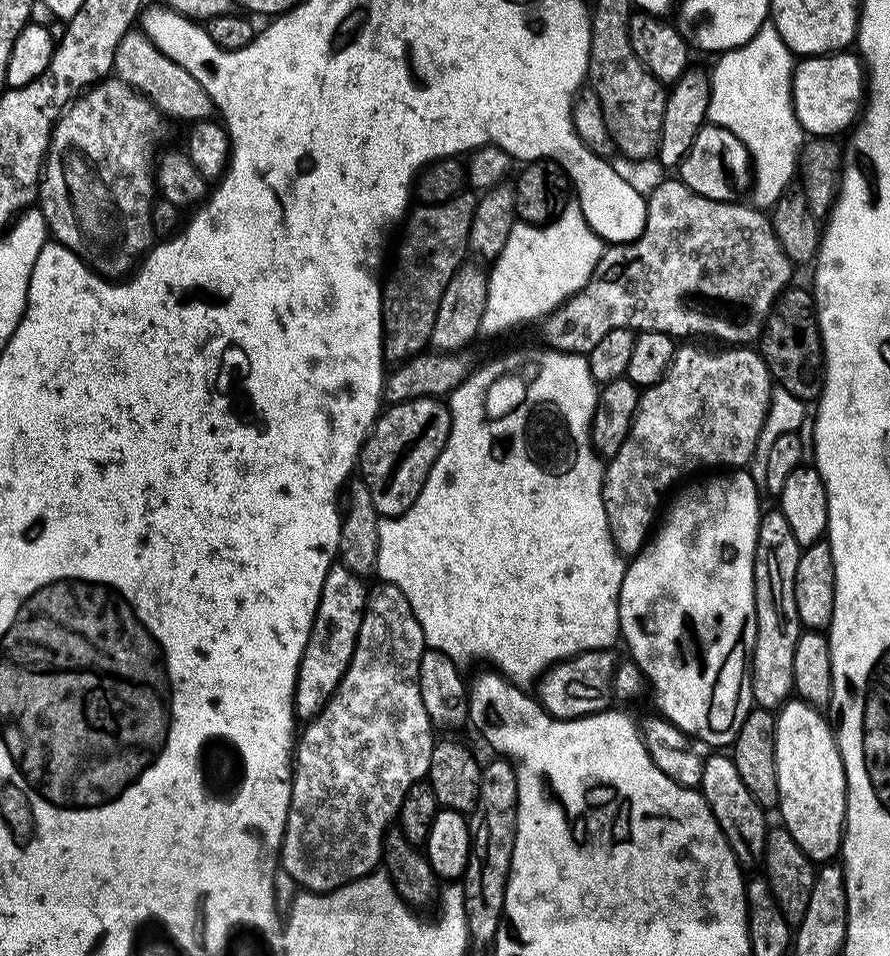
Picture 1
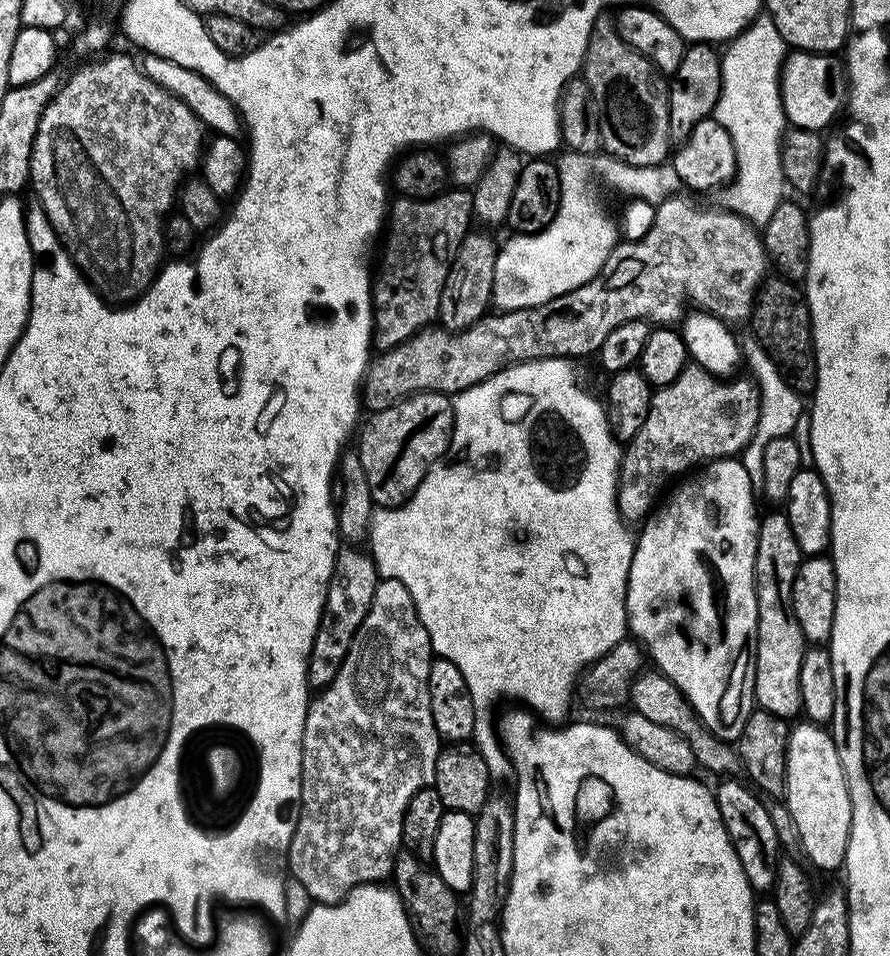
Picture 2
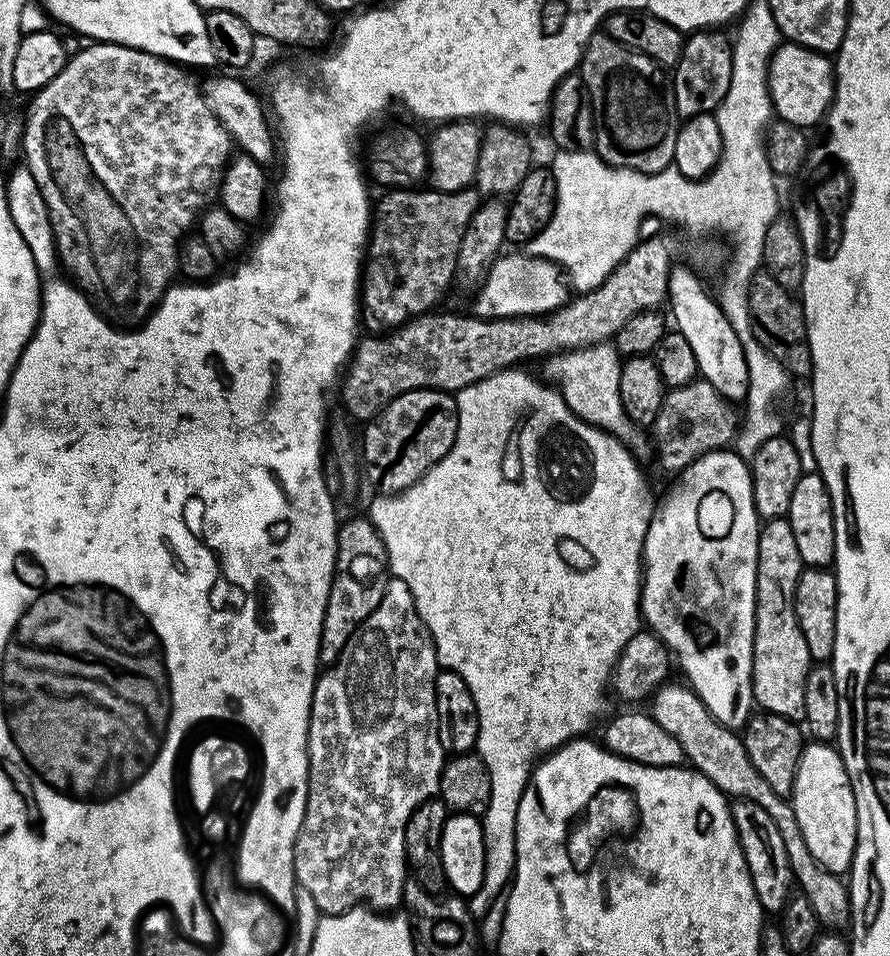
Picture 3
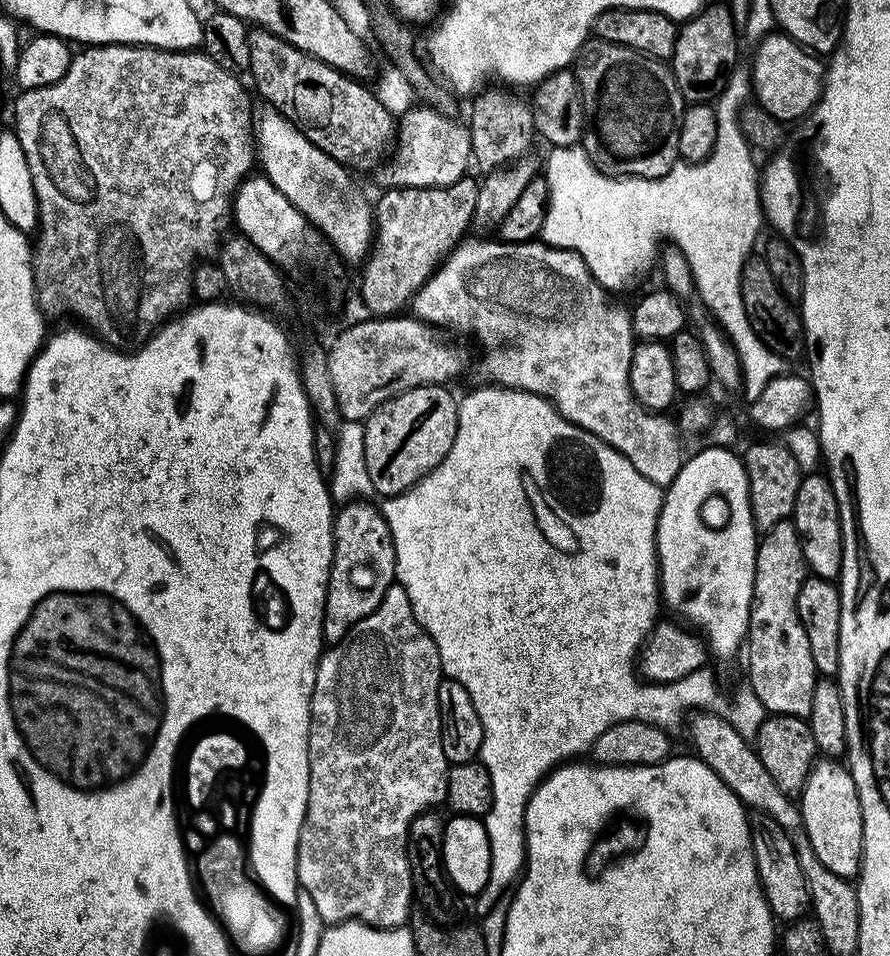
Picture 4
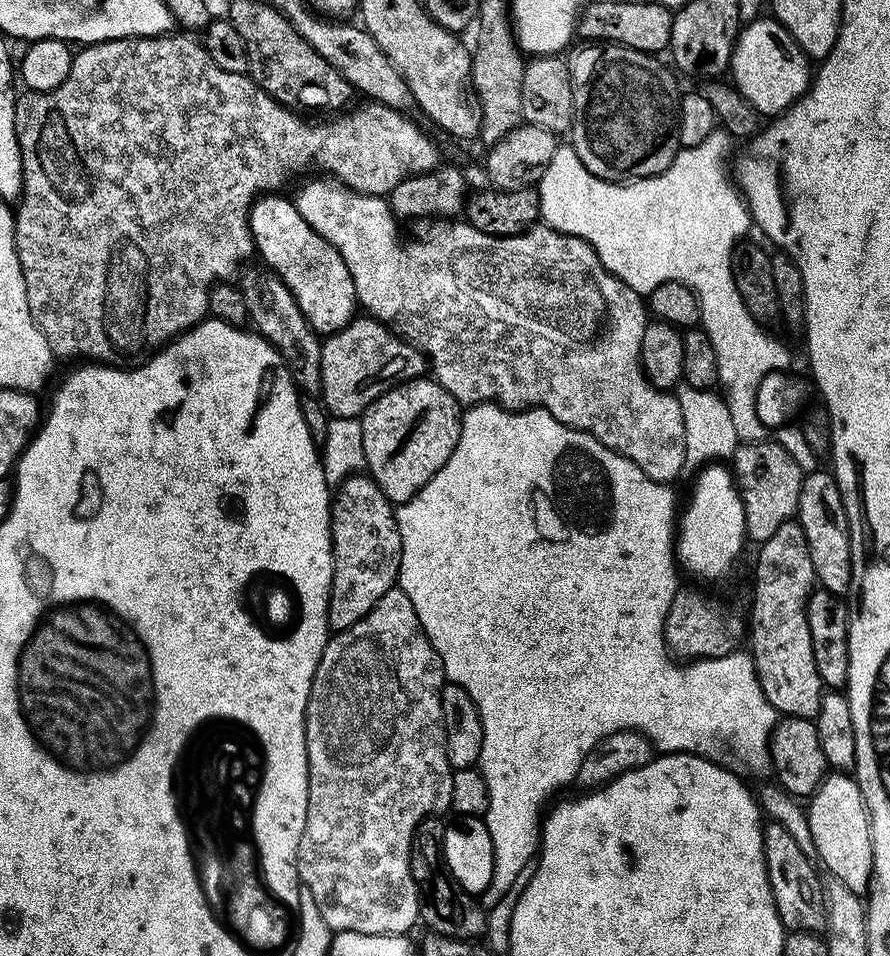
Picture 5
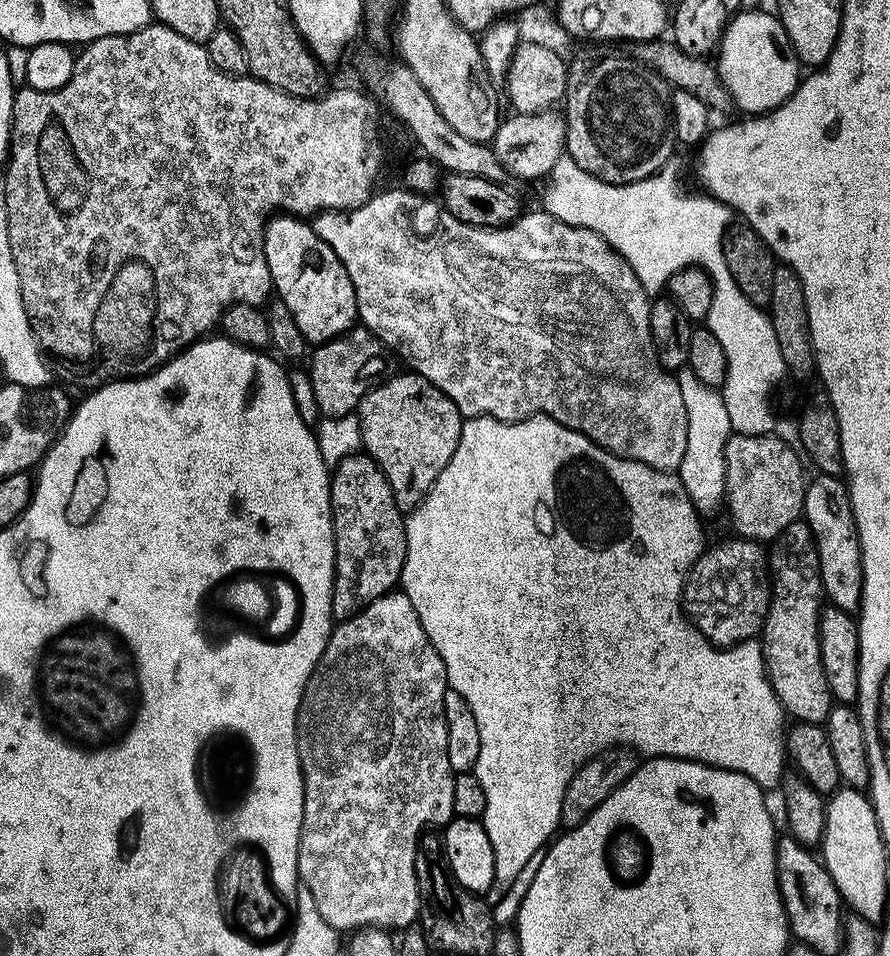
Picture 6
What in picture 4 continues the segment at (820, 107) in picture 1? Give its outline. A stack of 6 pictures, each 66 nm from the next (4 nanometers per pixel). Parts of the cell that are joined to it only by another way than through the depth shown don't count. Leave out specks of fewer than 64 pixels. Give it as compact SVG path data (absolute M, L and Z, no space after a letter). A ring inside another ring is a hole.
M780 30L769 32L755 48L756 53L752 56L752 68L750 67L750 88L755 103L781 122L796 122L807 116L819 100L824 87L825 65L819 64L816 61L819 59L811 51L801 47Z

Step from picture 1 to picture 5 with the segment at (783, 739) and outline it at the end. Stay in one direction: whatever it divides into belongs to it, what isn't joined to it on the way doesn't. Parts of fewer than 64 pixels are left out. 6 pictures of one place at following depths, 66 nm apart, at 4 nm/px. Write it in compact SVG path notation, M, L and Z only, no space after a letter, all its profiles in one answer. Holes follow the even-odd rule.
M829 774L825 776L824 781L818 786L818 790L812 793L810 799L806 804L806 811L808 813L808 825L810 826L810 834L814 838L814 846L816 847L816 856L822 863L828 867L826 870L828 876L836 876L842 882L846 882L846 886L850 886L850 890L864 894L867 893L868 887L872 882L872 823L868 820L868 807L862 798L862 790L856 785L855 779L848 774Z

